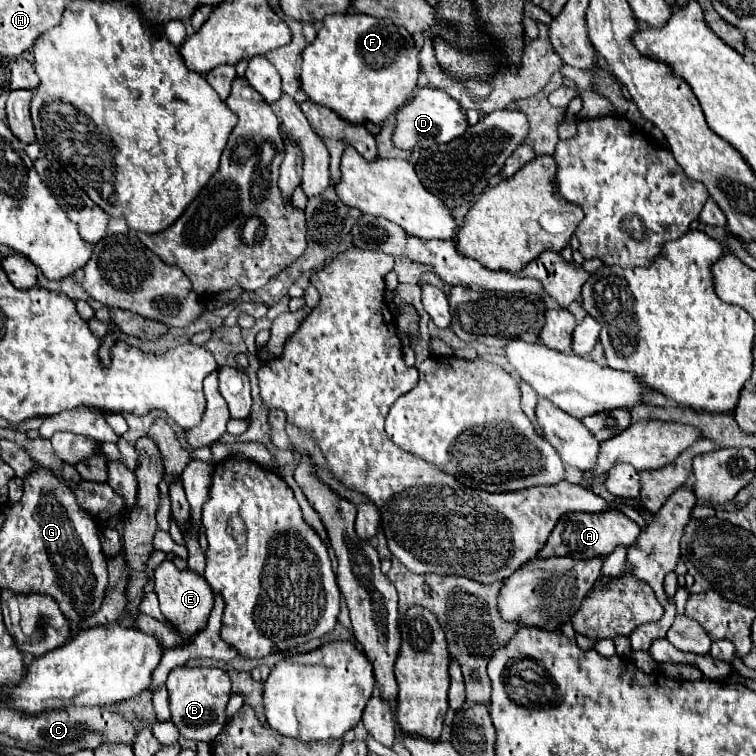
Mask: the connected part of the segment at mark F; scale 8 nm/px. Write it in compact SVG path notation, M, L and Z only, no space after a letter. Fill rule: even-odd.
M364 14L324 18L312 44L302 52L300 86L308 100L334 110L350 124L382 124L412 96L420 76L418 48L406 28Z

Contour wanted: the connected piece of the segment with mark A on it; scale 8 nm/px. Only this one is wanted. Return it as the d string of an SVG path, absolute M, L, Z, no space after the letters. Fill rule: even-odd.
M570 512L564 514L556 528L552 530L548 542L544 548L538 552L540 558L550 558L550 556L570 556L576 560L586 560L586 558L606 558L608 554L614 552L616 546L634 546L638 536L640 536L640 526L632 522L628 516L622 512L606 512L606 514L586 514L586 512Z

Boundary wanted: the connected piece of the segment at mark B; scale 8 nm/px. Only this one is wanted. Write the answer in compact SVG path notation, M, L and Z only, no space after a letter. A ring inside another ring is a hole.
M180 666L170 672L166 686L170 692L172 722L178 726L184 738L190 738L196 742L200 740L210 742L216 738L216 734L222 732L222 728L226 726L226 704L232 692L232 682L228 672L224 672L222 668Z

